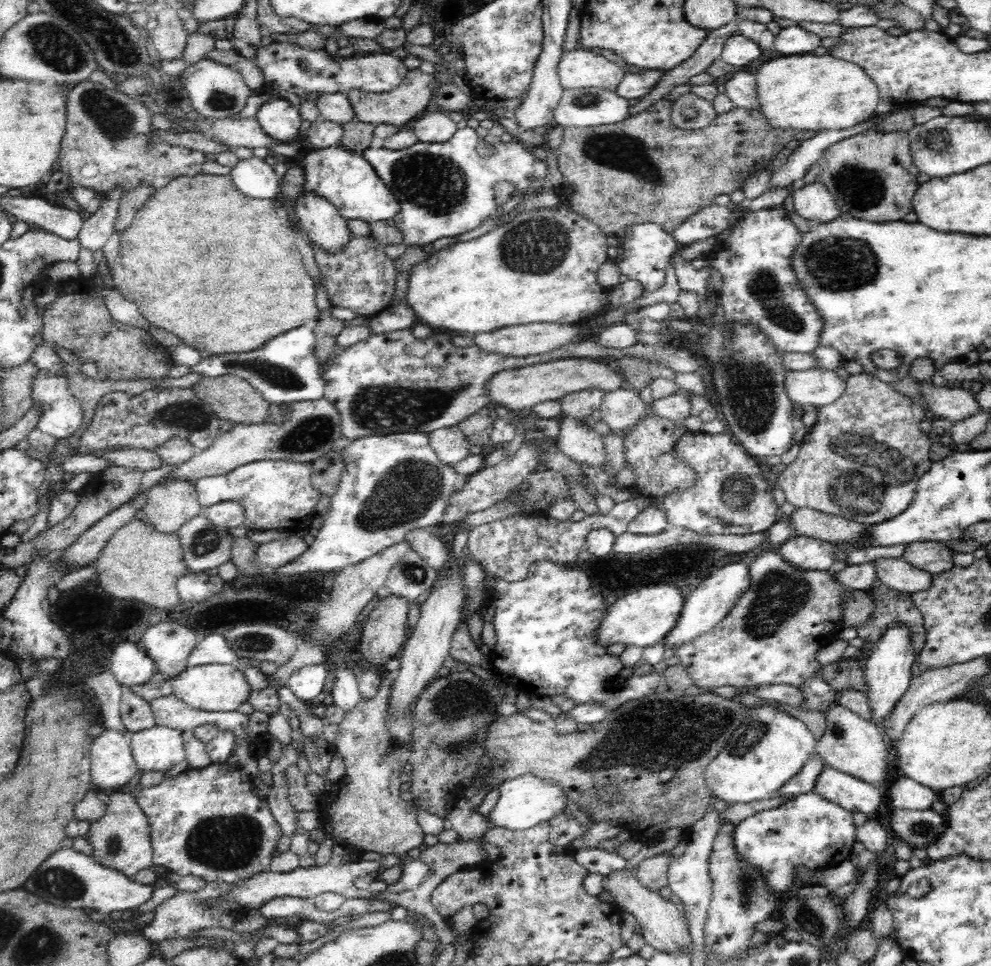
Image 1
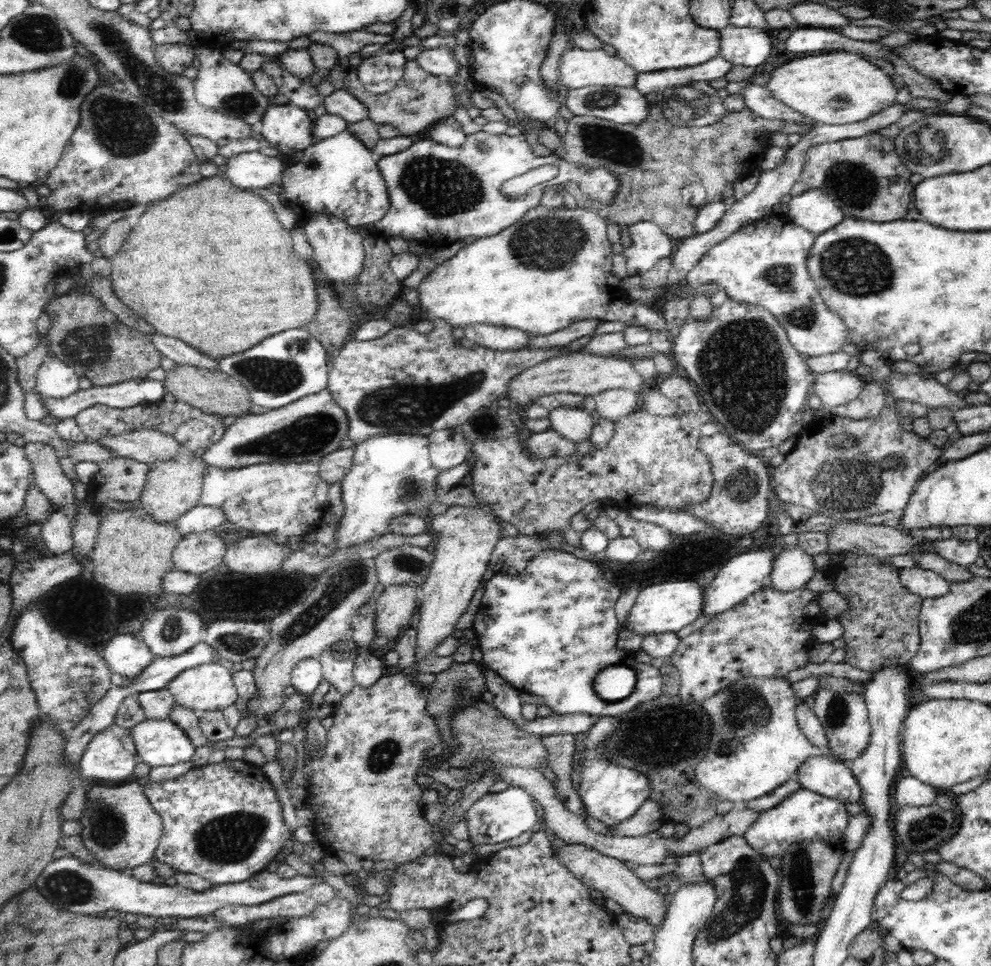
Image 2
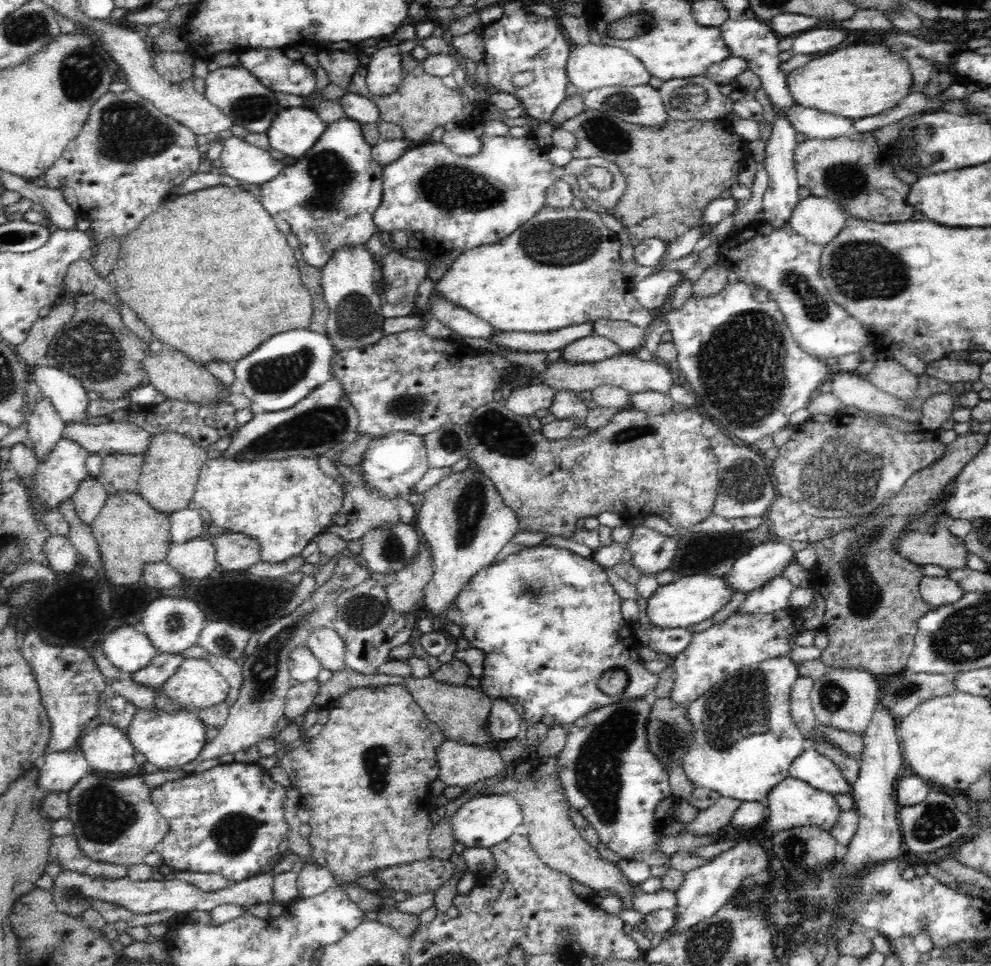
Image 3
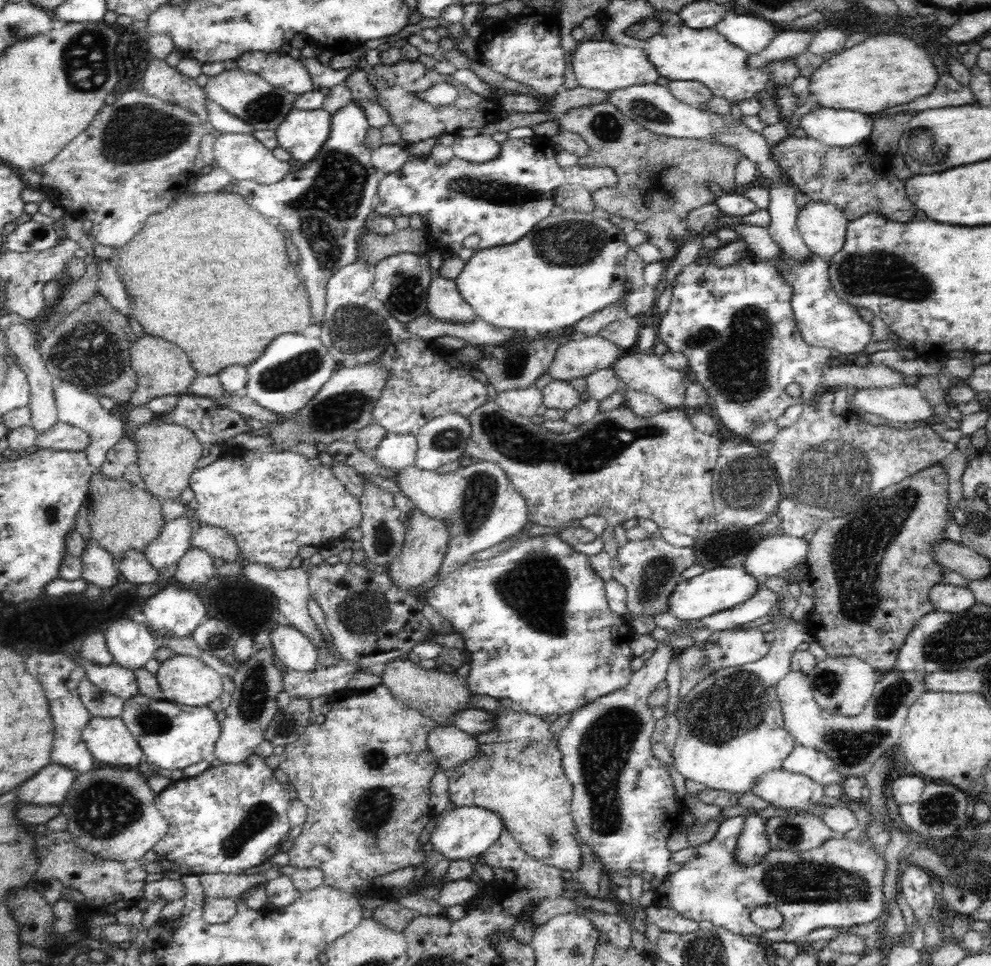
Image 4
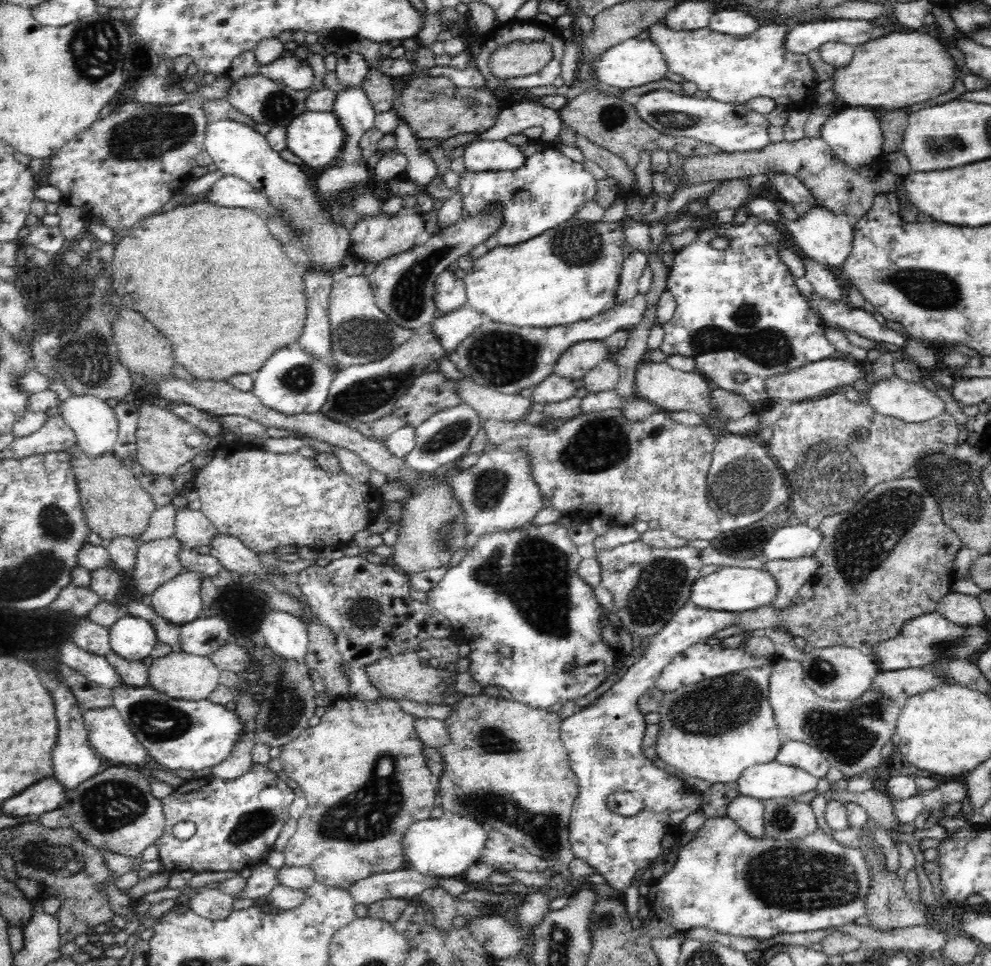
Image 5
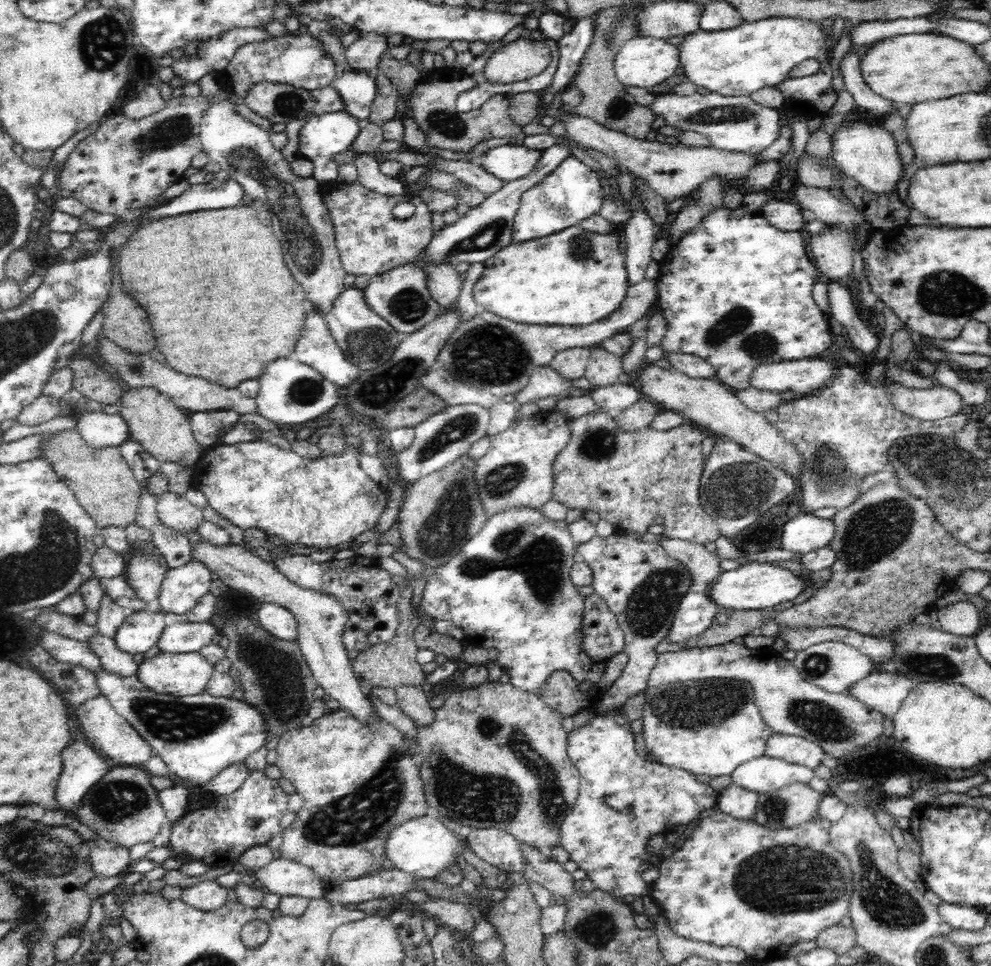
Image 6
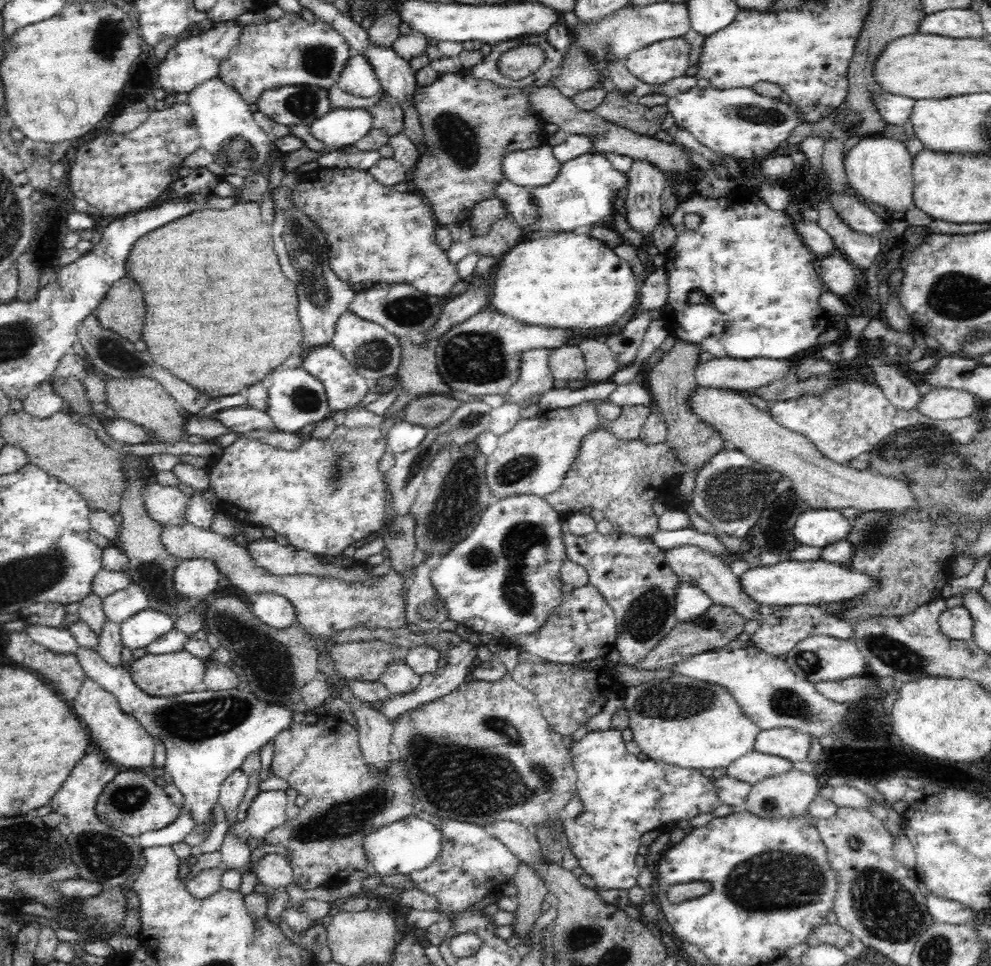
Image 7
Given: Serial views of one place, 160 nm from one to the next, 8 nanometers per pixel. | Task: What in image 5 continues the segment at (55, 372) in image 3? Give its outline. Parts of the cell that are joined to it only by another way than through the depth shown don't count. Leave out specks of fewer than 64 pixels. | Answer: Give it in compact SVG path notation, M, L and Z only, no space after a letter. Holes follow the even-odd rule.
M73 394L62 401L56 412L61 414L68 426L76 433L77 446L90 457L100 457L113 451L118 438L118 421L114 417L113 408L106 401L96 396L78 396Z

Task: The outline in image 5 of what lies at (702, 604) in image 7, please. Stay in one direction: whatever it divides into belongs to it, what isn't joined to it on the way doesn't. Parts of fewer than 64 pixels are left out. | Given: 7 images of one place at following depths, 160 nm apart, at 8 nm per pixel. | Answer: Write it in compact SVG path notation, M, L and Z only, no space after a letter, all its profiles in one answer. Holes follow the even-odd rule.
M688 600L687 604L680 609L650 640L648 650L639 660L628 666L627 672L606 689L594 702L579 712L565 718L560 729L560 738L570 759L570 768L579 778L579 794L573 804L573 810L569 823L570 850L577 859L588 862L590 866L596 866L596 872L604 876L606 883L614 890L622 892L632 882L632 876L636 870L648 867L660 854L663 853L662 840L676 830L682 821L694 812L700 811L704 793L693 790L689 785L663 769L660 763L654 763L642 752L642 740L646 730L645 714L638 709L638 698L656 684L656 678L660 676L663 668L666 668L672 658L680 652L684 652L693 644L704 642L712 637L718 630L732 626L736 619L736 613L700 609ZM615 792L638 792L644 799L642 808L634 818L623 818L620 814L612 812L608 808L607 798Z

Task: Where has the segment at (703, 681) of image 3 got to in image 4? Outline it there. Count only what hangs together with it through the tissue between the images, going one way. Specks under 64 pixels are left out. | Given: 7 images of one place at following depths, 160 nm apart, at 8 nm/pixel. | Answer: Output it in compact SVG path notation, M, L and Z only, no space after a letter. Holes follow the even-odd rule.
M758 627L738 628L713 632L703 650L709 658L709 674L724 668L758 662L770 650L771 642L764 639Z

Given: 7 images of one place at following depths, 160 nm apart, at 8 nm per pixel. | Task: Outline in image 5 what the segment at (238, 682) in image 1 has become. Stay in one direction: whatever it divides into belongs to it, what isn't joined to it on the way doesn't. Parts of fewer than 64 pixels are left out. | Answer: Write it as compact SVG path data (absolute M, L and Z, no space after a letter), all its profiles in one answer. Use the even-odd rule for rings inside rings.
M171 652L164 657L153 659L147 671L149 684L158 692L170 698L186 700L208 699L210 693L216 690L220 680L220 669L211 661L210 657L188 654L187 652Z

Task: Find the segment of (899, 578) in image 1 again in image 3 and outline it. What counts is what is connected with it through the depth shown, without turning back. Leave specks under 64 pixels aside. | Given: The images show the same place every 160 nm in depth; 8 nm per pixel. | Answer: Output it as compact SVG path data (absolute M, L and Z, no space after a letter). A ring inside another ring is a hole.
M925 576L918 583L918 590L922 599L931 607L949 605L960 601L966 594L950 577L934 578Z

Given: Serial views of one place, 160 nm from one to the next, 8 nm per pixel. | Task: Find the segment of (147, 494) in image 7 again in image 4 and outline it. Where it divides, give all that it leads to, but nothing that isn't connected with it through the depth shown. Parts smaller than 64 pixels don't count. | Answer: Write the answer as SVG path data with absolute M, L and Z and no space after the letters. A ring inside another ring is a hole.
M200 523L198 531L192 532L190 544L206 551L213 558L222 558L224 562L232 562L241 554L234 537L226 529L206 523Z

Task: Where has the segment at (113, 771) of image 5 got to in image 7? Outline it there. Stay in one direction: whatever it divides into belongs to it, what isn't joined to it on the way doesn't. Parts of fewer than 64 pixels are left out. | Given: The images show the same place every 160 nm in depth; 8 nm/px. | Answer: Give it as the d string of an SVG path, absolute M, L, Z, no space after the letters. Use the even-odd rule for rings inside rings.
M126 769L119 772L112 781L106 784L104 792L98 795L96 802L98 819L122 831L128 837L139 838L146 832L161 830L169 826L180 816L180 809L174 806L174 800L166 795L161 786L140 770Z

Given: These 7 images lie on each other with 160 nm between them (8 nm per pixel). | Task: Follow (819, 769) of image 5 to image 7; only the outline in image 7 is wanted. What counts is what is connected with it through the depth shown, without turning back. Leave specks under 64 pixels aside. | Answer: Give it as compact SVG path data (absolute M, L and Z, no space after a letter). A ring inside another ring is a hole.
M790 727L761 729L756 736L755 750L796 762L806 760L810 752L810 735Z

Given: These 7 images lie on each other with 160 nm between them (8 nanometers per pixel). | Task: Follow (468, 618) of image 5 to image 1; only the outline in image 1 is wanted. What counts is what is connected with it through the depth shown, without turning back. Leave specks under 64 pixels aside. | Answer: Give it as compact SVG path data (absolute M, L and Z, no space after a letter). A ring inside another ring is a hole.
M540 560L540 562L534 562L530 564L526 578L524 580L518 580L516 582L508 582L502 579L496 579L496 586L492 592L488 592L488 604L492 604L496 608L496 616L494 616L494 626L496 626L496 634L498 634L498 646L494 649L494 656L492 656L492 668L496 668L496 673L499 680L505 685L511 687L512 691L528 692L528 696L540 695L540 696L554 696L555 694L564 694L568 698L572 698L576 704L588 704L594 703L598 705L604 705L610 711L615 711L619 706L622 706L625 702L631 700L638 700L647 694L653 692L654 689L658 688L661 684L661 674L652 672L652 674L640 674L632 675L628 680L624 679L619 687L610 687L610 682L614 678L621 678L620 671L623 668L622 662L620 662L620 657L617 655L608 656L606 653L606 646L604 643L597 638L597 628L601 624L602 618L605 617L605 612L610 608L610 605L606 605L604 601L604 596L598 592L589 581L587 577L587 572L582 572L580 568L570 568L570 566L562 566L557 562L552 562L551 560Z

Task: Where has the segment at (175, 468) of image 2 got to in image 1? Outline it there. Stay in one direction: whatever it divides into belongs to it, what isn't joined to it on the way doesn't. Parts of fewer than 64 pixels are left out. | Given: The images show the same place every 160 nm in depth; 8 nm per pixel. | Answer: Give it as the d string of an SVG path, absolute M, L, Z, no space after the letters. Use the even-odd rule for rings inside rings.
M169 477L162 478L148 490L146 504L143 506L143 510L147 514L146 521L164 534L178 532L181 526L184 526L201 511L201 508L194 482L190 482L189 479Z

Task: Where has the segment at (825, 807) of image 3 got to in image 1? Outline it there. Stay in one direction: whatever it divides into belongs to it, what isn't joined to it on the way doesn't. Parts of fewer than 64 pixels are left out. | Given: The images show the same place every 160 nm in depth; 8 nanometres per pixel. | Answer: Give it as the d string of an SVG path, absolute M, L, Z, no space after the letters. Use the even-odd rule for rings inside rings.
M813 791L788 799L778 808L764 810L740 822L734 828L733 845L746 863L762 871L769 889L773 890L780 902L782 896L790 892L790 886L798 882L795 876L798 867L808 871L835 868L851 858L852 844L857 842L856 834L853 813Z

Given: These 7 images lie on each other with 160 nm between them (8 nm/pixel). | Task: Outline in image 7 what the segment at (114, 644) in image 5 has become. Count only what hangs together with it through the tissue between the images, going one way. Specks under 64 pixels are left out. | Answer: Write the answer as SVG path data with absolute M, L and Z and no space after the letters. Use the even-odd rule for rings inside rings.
M152 608L140 611L121 623L121 641L126 648L146 648L175 624L170 616Z

